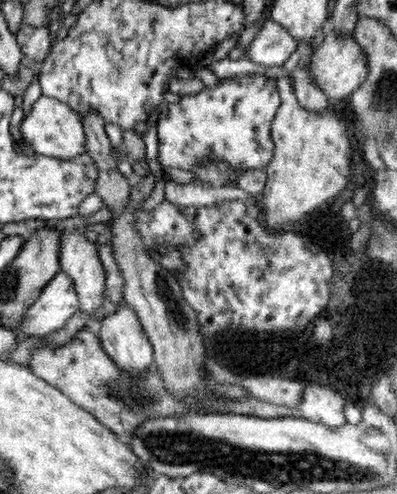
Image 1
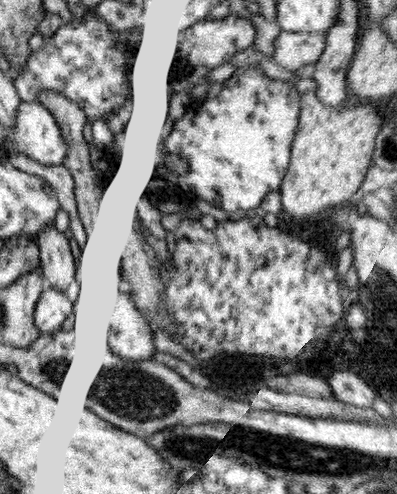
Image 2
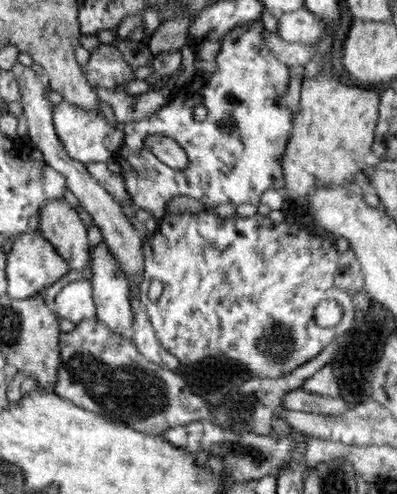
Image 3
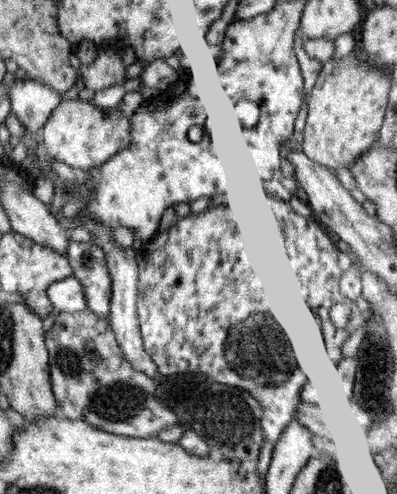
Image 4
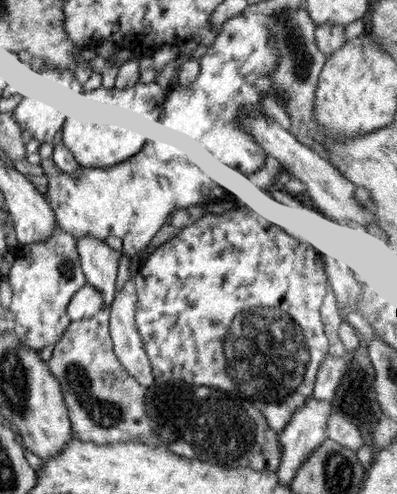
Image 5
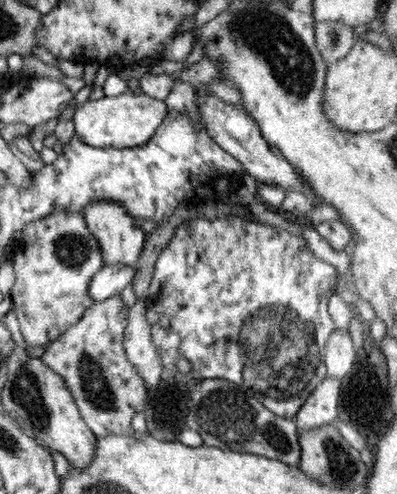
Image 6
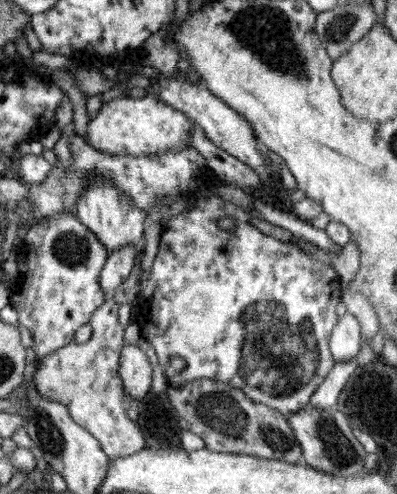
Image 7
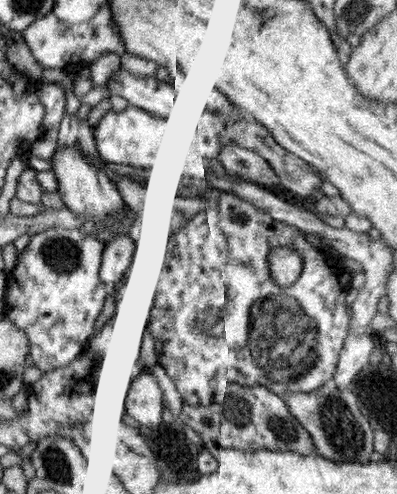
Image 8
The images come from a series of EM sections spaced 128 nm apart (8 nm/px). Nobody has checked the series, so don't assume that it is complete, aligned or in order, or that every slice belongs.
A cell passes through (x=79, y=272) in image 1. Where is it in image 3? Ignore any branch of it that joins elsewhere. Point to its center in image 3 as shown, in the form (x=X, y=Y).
(x=59, y=222)

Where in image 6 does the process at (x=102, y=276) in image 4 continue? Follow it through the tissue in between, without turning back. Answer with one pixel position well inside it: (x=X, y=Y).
(x=121, y=238)

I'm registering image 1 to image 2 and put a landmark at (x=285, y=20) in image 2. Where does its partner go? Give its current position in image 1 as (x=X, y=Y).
(x=270, y=9)

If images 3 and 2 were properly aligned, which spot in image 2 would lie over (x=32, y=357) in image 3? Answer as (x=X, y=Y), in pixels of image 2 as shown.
(x=16, y=358)

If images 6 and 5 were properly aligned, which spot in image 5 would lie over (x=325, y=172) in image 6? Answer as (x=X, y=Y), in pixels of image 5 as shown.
(x=337, y=163)

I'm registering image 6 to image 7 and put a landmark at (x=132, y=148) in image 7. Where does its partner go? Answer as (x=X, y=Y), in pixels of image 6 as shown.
(x=134, y=143)

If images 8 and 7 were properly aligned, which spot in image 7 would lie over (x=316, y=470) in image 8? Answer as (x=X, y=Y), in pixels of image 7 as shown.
(x=306, y=477)

